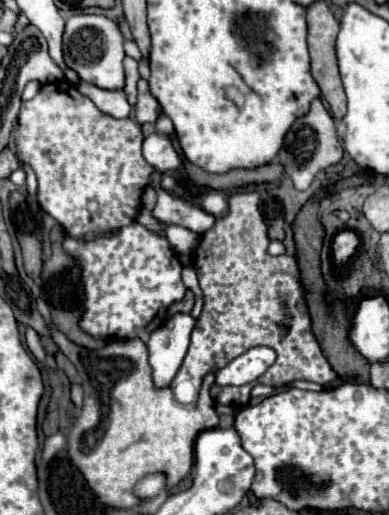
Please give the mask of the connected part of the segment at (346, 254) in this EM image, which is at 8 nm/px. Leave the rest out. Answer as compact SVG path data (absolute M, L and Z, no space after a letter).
M344 228L340 230L336 236L334 236L334 242L332 242L332 258L334 258L334 264L344 268L360 250L360 236L356 230L350 230L350 228Z

